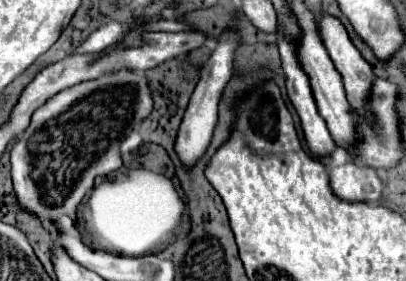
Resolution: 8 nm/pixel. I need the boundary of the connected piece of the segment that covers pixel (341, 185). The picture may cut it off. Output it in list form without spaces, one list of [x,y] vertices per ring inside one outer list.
[[[346,161],[330,171],[330,185],[338,197],[348,201],[368,201],[378,203],[382,197],[384,183],[376,175],[374,167],[358,165],[354,161]]]

